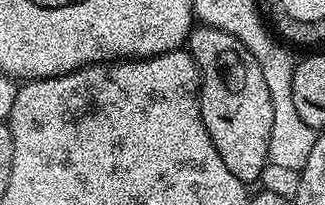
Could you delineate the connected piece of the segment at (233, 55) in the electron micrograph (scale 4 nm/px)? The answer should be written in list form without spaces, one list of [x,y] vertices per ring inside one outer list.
[[[194,27],[189,33],[187,51],[193,55],[199,73],[199,99],[203,126],[207,126],[207,134],[211,134],[211,142],[215,150],[219,150],[219,158],[223,158],[227,170],[231,170],[231,174],[235,174],[235,178],[242,180],[246,186],[253,186],[269,164],[271,121],[275,114],[271,102],[271,90],[267,90],[263,70],[259,62],[255,62],[255,54],[251,54],[251,50],[247,50],[247,46],[239,42],[239,38],[227,34],[227,30]]]

